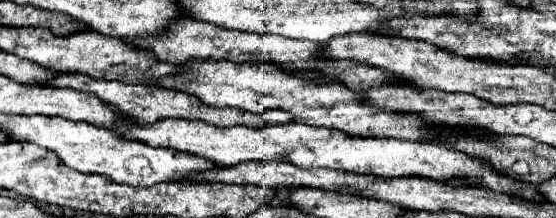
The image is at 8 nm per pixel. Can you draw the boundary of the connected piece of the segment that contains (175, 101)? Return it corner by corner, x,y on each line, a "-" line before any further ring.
62,73
60,77
56,77
52,83
52,87
70,87
76,91
84,91
84,93
94,93
98,95
104,103
114,105
118,111
128,113
132,119
140,119
140,125
148,125
148,123
156,123
160,119
188,119
188,121
204,121
208,125
214,127
232,127
232,125
246,125
246,127
266,127
266,125
282,125
282,123
290,123
294,121
294,115
284,113
284,111
266,111
262,115
256,113
246,113
240,109
218,109
218,107
210,107
206,103
202,103
198,97
184,93
184,91
176,91
176,89
166,89
166,87
158,87
158,85
126,85
126,83
118,83
118,81
106,81
106,79
92,79
88,75
76,75
76,73

